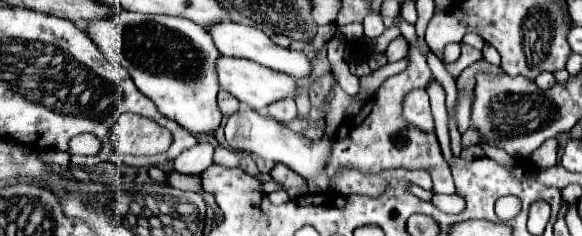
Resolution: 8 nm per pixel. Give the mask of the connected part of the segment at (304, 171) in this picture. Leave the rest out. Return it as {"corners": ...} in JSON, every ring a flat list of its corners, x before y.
{"corners":[[337,78,333,80,333,86,331,86,331,100,329,100,329,110,327,110,327,118,325,118,325,132,321,138,317,140,309,140,307,136,303,134,297,134,297,132,291,132,285,124,279,124,277,120,273,118,267,118,267,116,261,116,259,112,255,110,239,110,235,114,229,116,227,124,225,124,225,140,227,144,233,148,233,150,247,150,255,156,261,156,265,160,273,160,273,162,283,162,287,164,291,170,295,170,299,176,303,176,305,180,313,178,313,176,319,176,321,170,325,170,327,166,327,160,331,156,331,146,333,146,333,138,337,134,337,128,339,124,343,122,343,116,345,116,345,110,357,102,365,102,369,98,369,94,365,94,363,98,357,98,357,96,347,96,347,92,339,86]]}

